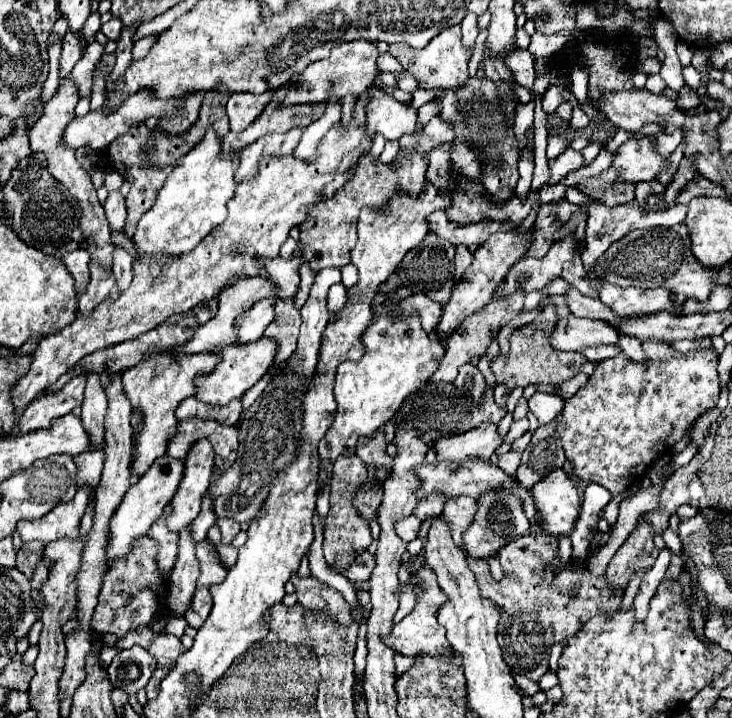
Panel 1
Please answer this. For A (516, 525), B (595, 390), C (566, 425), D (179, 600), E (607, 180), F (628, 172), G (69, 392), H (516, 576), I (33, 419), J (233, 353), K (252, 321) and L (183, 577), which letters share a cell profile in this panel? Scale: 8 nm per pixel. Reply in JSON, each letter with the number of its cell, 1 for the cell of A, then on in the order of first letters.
{"A":1,"B":2,"C":2,"D":3,"E":4,"F":5,"G":6,"H":7,"I":6,"J":8,"K":9,"L":3}

